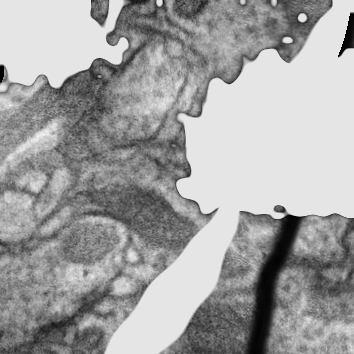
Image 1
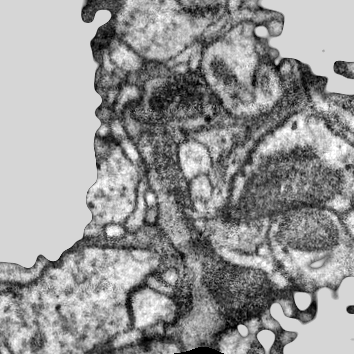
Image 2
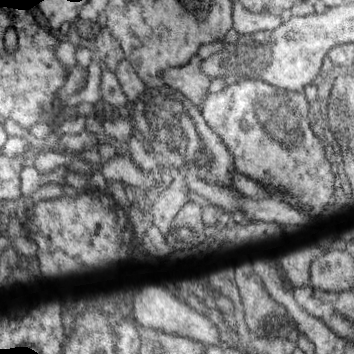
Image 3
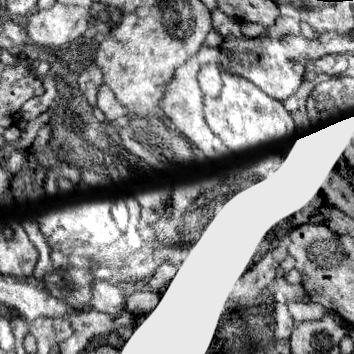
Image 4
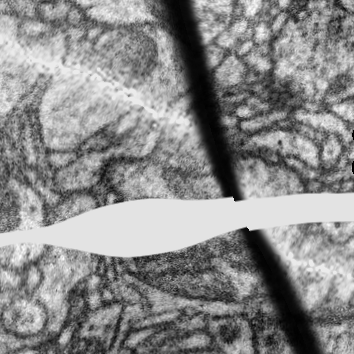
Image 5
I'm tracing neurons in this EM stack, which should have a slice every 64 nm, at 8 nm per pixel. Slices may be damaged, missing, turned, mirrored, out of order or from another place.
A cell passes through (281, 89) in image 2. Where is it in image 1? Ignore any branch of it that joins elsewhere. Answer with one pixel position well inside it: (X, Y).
(136, 100)

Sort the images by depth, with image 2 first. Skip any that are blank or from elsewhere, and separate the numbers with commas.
2, 1, 4, 3, 5

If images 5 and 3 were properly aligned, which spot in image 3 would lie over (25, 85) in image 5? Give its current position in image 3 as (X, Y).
(351, 158)

